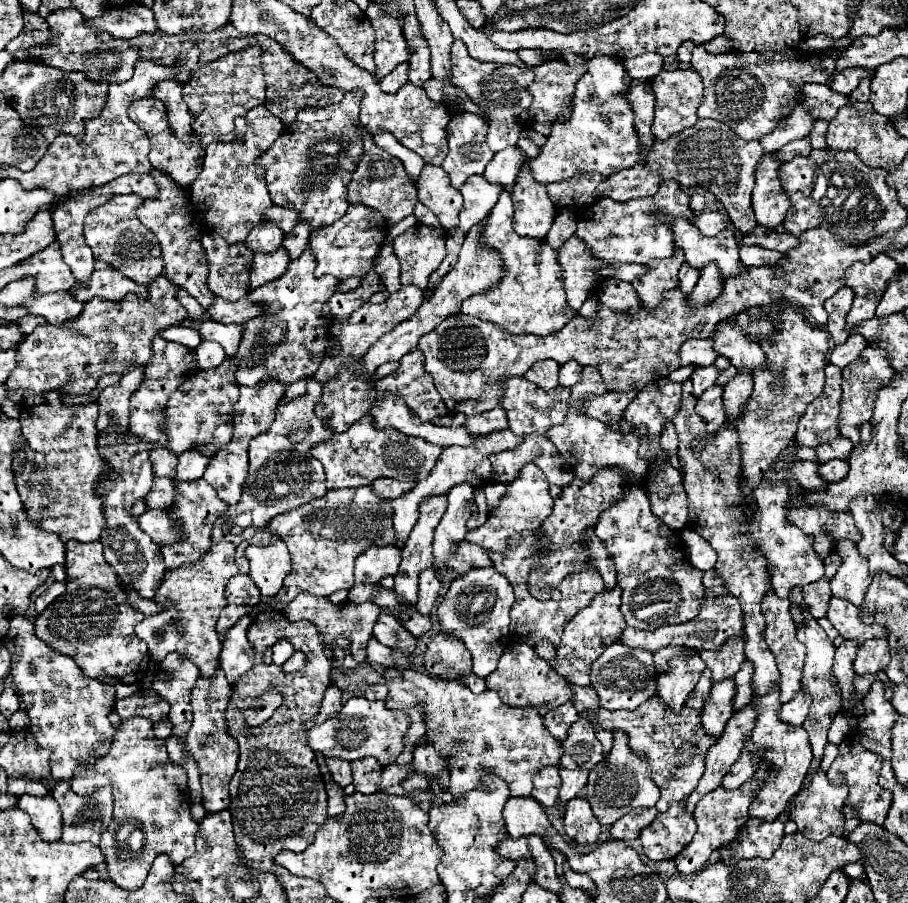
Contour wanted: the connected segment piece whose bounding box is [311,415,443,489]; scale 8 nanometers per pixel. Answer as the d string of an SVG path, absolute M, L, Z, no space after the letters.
M361 417L343 433L333 435L333 443L319 443L311 449L311 455L321 461L327 475L327 489L361 487L369 485L377 477L395 477L399 481L421 481L431 473L439 453L439 445L431 445L419 437L407 437L395 433L395 429L375 429L371 417Z

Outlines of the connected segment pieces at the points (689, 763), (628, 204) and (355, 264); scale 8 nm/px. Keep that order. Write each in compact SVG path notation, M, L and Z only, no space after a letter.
M659 697L639 705L635 711L607 711L599 709L599 715L587 719L599 729L601 725L609 731L621 729L629 735L629 745L637 753L645 753L651 761L651 779L659 785L661 797L657 801L657 811L667 811L673 801L685 801L685 797L697 787L703 769L705 769L705 753L715 743L703 727L699 713L689 707L683 707L681 713L673 713Z
M663 181L659 191L651 197L631 199L631 201L611 201L611 199L599 199L595 205L591 205L581 217L575 235L581 237L591 253L597 259L603 259L607 263L649 263L653 259L667 259L675 253L675 235L671 233L669 223L661 223L661 213L667 219L683 217L689 219L703 235L717 235L721 229L725 229L725 221L717 211L707 213L695 213L689 209L689 195L681 189L677 181Z
M349 205L349 211L339 221L335 221L335 225L311 231L309 249L317 259L315 277L333 275L335 279L343 281L355 275L363 279L373 269L373 257L379 251L381 243L385 241L385 233L387 233L387 223L383 221L379 211L367 205Z

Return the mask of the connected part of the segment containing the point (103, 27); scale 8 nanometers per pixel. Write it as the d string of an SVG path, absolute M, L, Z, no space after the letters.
M133 5L133 7L107 7L101 17L87 19L85 25L95 31L111 33L119 39L129 39L141 33L155 33L157 27L149 19L149 7Z

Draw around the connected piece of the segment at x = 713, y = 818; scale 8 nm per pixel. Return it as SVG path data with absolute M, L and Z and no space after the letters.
M749 779L745 781L739 789L735 791L729 791L729 789L723 789L723 787L717 787L713 789L713 793L707 793L701 797L701 801L697 803L697 809L693 813L695 821L697 821L697 833L693 837L693 841L673 859L675 861L675 867L679 869L679 873L683 875L691 875L699 869L703 869L703 865L707 863L709 855L729 843L731 839L735 839L739 827L743 827L743 823L747 823L747 809L749 809L749 803L751 803L751 795L753 791L759 787L759 779Z

